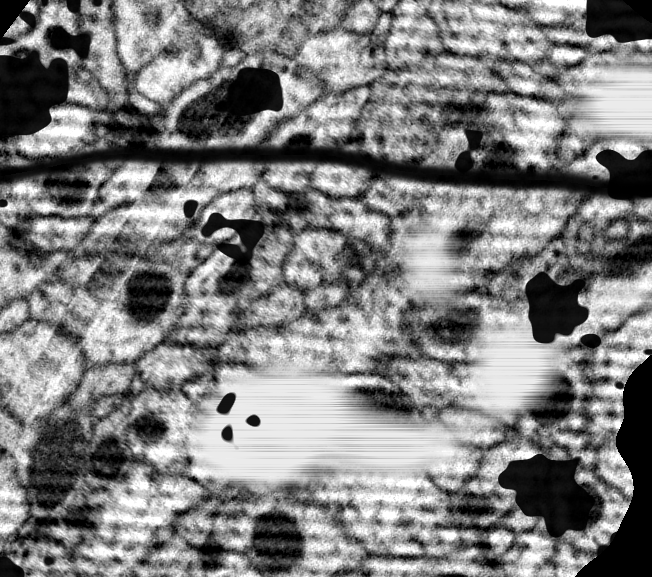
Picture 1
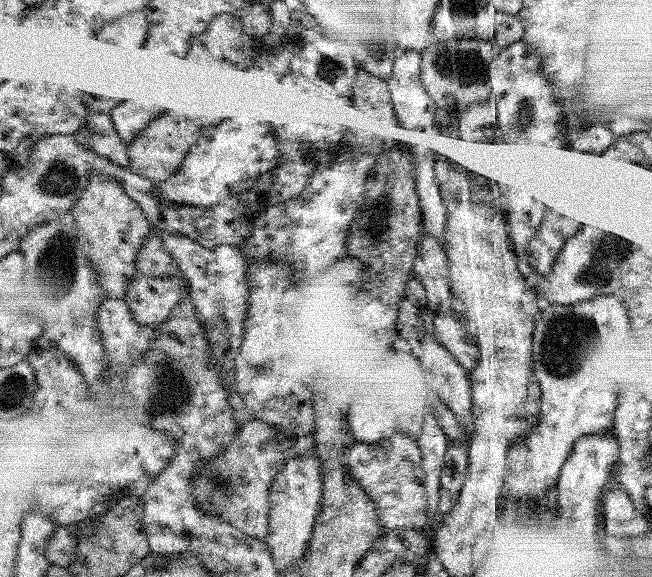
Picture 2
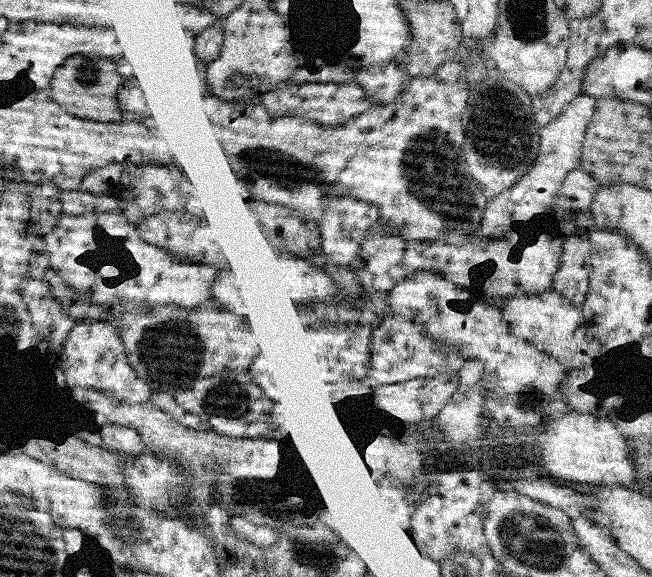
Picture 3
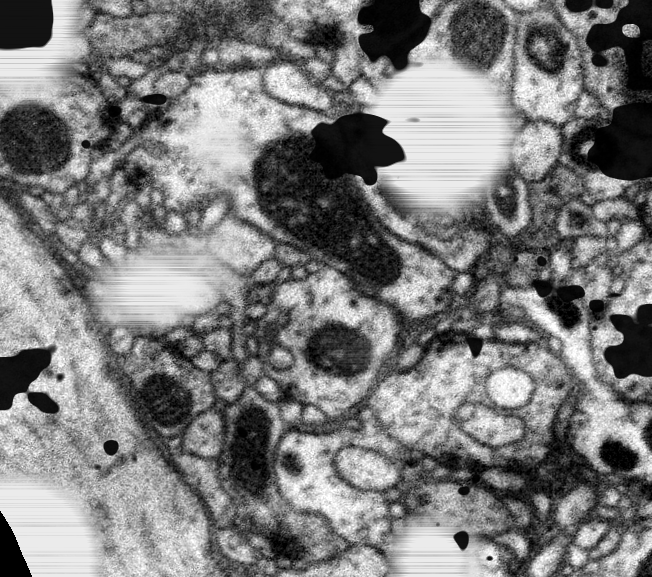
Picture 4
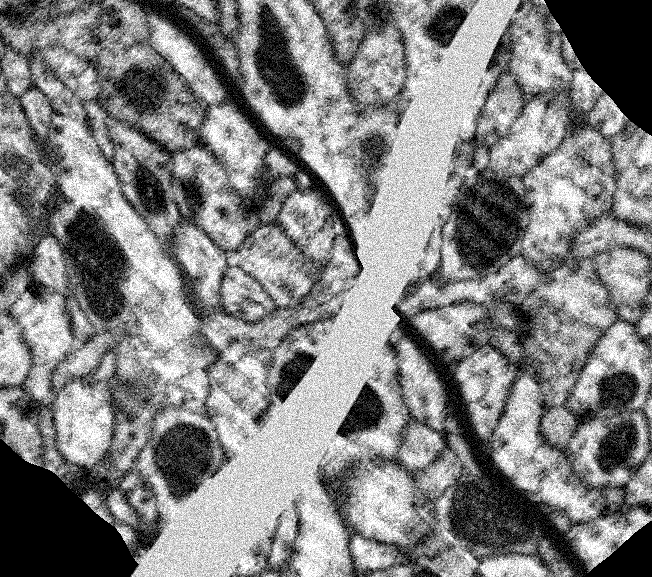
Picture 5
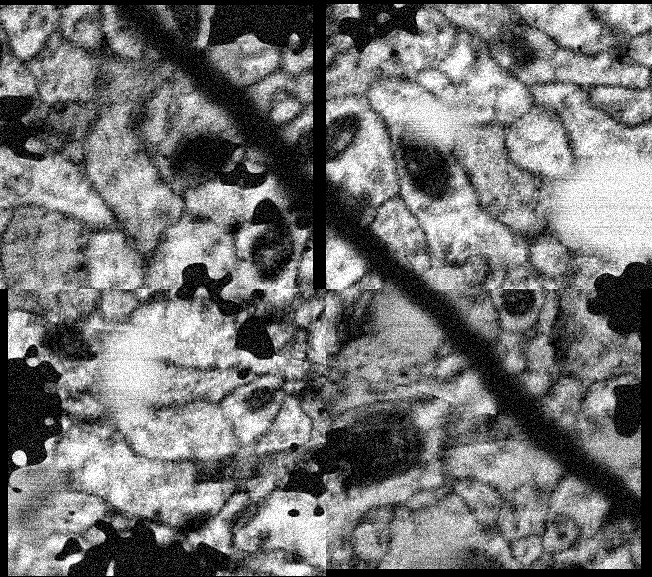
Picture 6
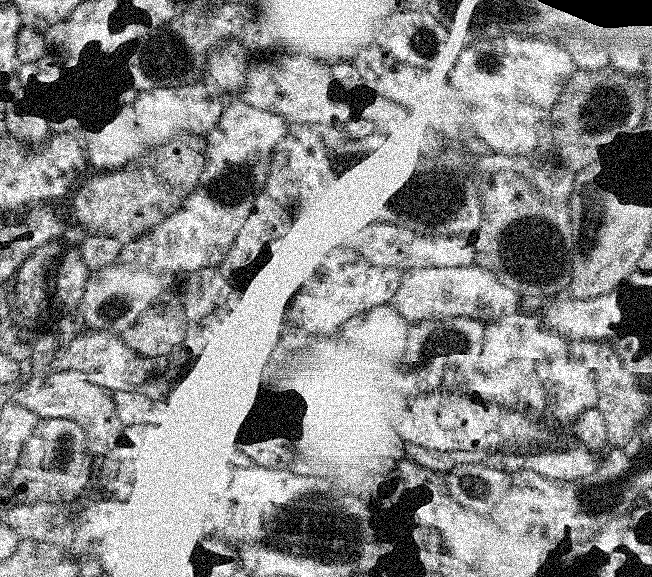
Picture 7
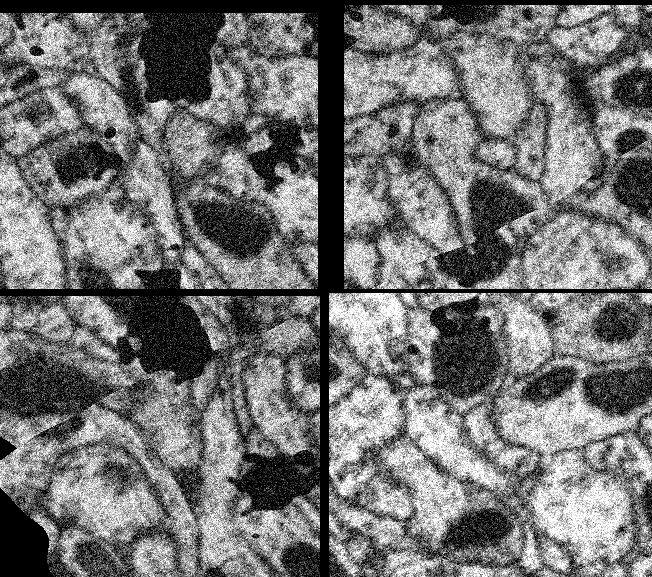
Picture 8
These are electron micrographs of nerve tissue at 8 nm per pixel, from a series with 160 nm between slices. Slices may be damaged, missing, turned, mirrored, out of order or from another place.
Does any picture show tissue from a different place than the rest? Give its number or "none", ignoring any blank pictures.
4

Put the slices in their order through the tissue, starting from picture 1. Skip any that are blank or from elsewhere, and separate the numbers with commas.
1, 5, 3, 2, 8, 7, 6

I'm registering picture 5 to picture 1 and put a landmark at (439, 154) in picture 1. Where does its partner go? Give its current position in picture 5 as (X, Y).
(177, 58)

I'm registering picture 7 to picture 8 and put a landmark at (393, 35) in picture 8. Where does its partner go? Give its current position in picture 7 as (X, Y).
(186, 153)

